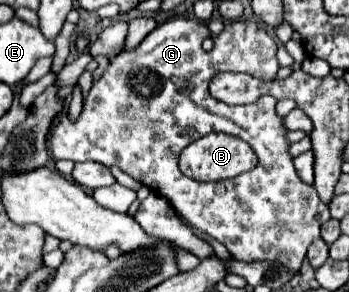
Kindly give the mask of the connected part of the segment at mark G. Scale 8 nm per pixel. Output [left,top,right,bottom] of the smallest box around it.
[49,16,329,272]

